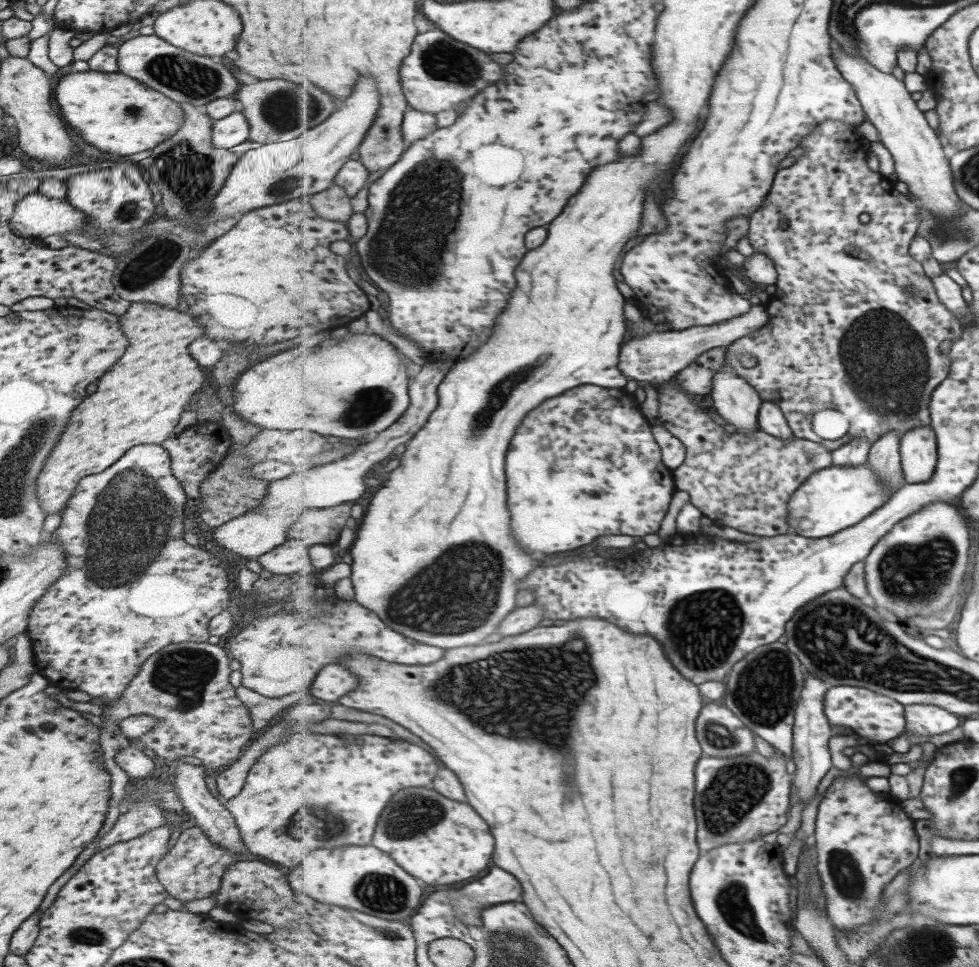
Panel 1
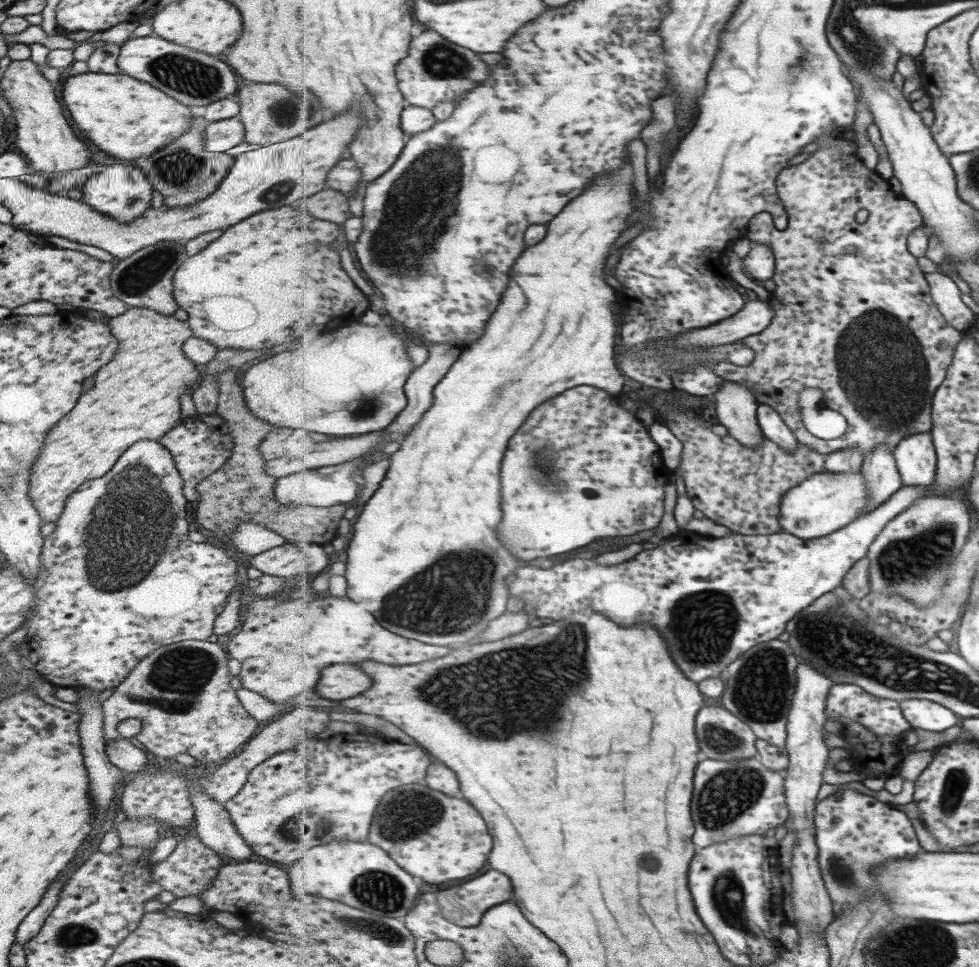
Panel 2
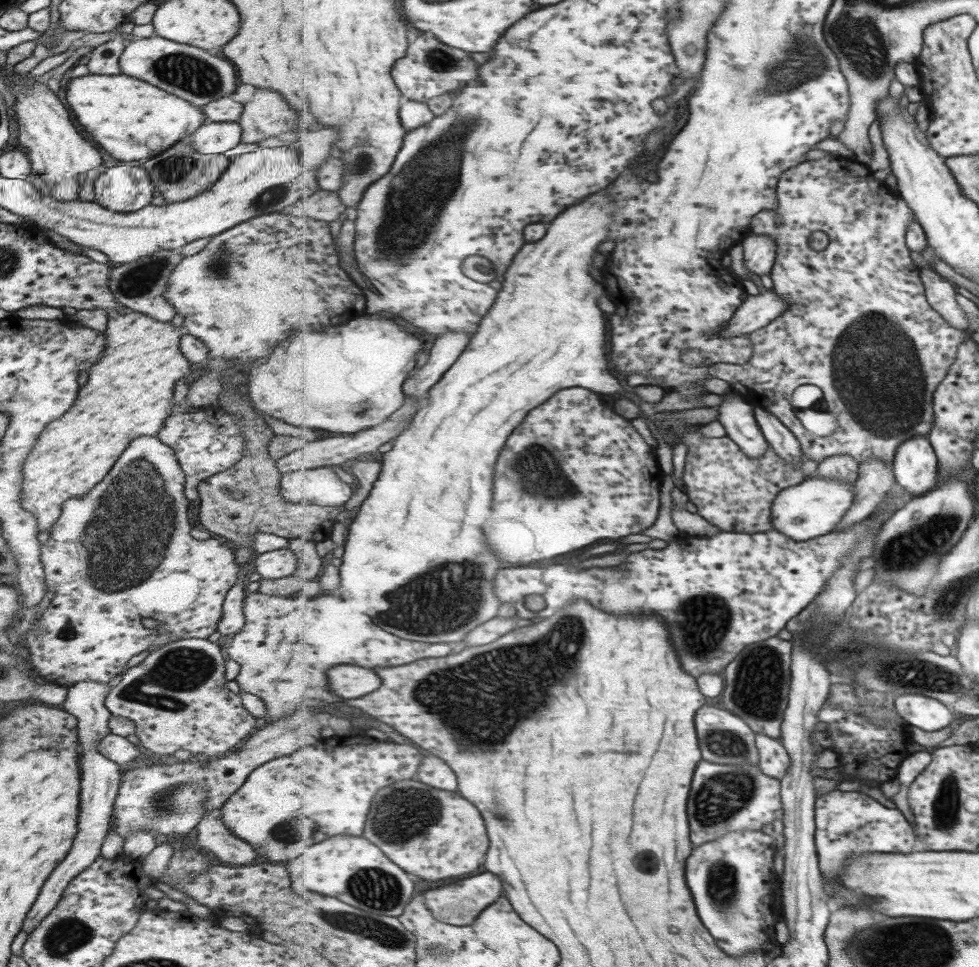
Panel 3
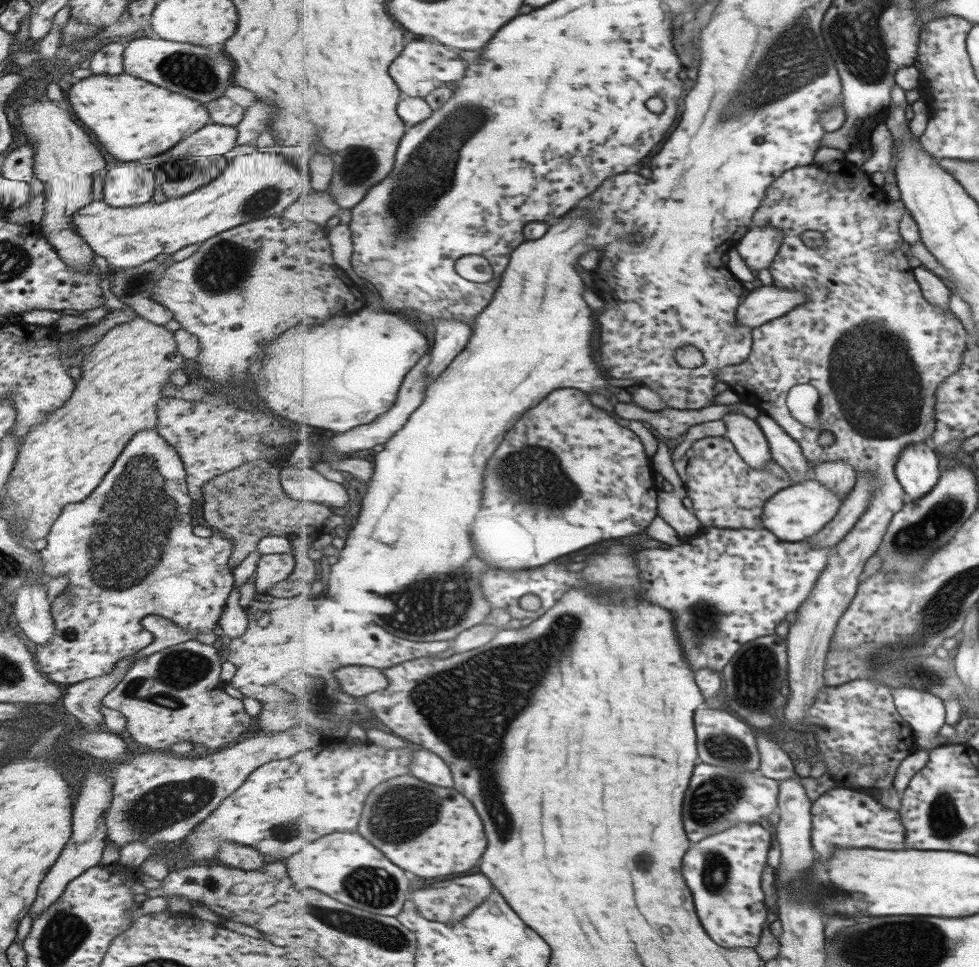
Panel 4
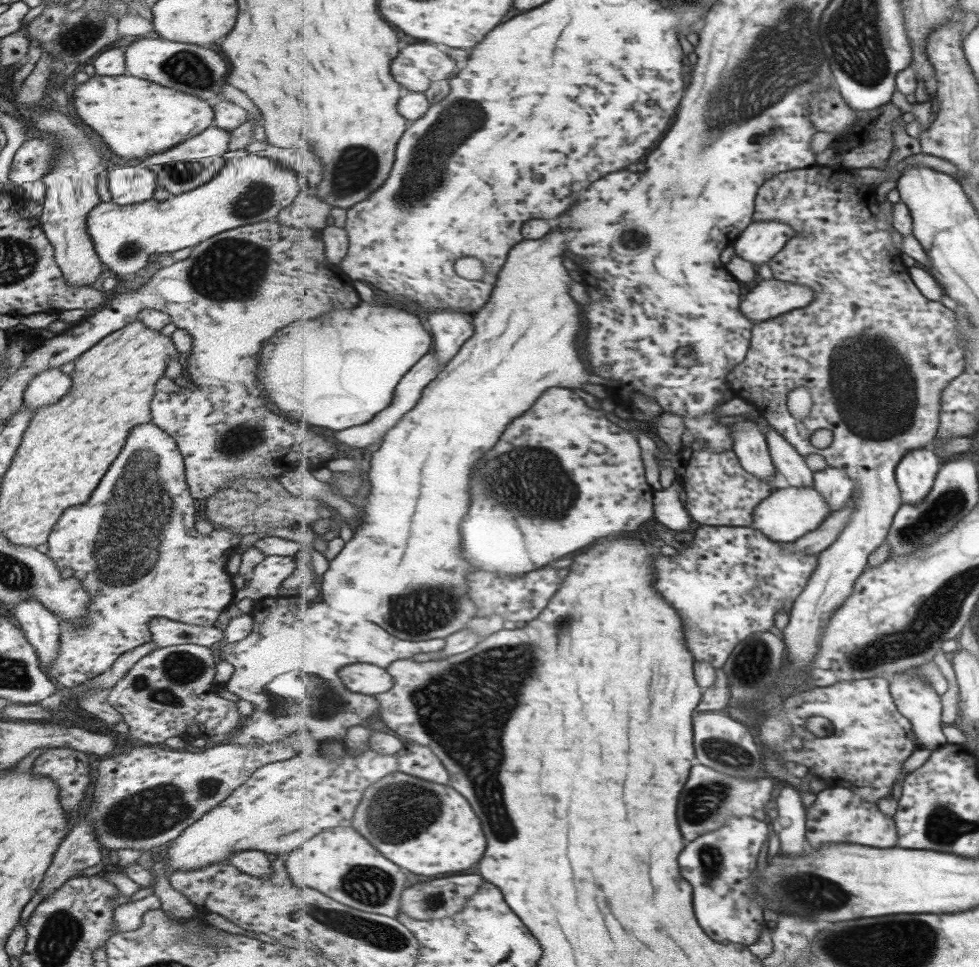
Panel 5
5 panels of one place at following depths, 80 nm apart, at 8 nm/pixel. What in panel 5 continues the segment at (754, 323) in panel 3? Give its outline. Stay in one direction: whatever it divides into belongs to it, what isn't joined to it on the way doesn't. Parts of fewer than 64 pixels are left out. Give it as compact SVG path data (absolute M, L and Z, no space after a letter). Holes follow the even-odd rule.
M763 280L753 292L747 294L743 310L747 310L747 318L760 322L759 326L762 326L769 318L777 318L795 308L809 306L814 298L814 290L810 286L803 286L802 283Z

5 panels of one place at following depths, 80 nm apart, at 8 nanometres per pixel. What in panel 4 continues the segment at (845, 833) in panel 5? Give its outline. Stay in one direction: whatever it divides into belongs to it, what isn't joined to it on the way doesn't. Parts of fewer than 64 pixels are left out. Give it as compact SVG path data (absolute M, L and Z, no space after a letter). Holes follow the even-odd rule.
M831 790L815 800L814 833L812 842L821 862L833 858L835 850L849 846L869 846L877 850L905 850L906 826L899 812L889 810L879 802L879 798L871 798L871 794L859 794L859 790Z

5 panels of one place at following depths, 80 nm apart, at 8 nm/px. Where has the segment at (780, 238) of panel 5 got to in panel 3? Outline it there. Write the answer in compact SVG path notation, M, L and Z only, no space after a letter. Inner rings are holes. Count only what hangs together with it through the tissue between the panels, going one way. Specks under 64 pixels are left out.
M751 236L747 238L745 244L745 262L751 272L755 272L759 277L771 274L775 266L775 254L778 255L778 243L772 236Z

